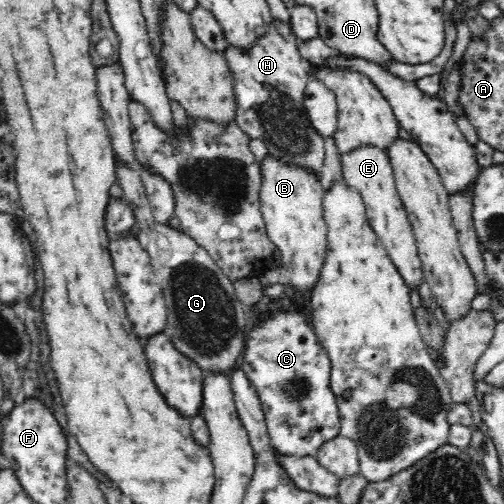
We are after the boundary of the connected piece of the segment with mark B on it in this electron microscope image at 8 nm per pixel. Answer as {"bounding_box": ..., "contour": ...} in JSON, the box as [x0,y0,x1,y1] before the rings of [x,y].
{"bounding_box":[258,154,327,292],"contour":[[[266,154],[260,164],[262,175],[259,201],[265,229],[281,254],[281,264],[258,275],[262,286],[290,284],[300,292],[310,292],[320,278],[327,252],[327,224],[323,217],[325,189],[316,172],[287,164],[278,156]]]}

